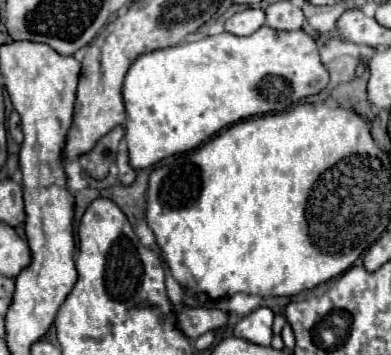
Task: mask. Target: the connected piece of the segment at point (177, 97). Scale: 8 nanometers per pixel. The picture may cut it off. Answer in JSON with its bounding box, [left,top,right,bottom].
[122,24,328,170]

